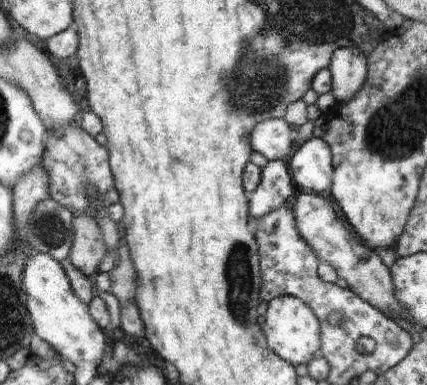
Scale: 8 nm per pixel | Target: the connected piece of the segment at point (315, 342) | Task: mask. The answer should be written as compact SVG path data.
M292 295L273 298L261 318L261 330L269 349L292 366L309 363L316 357L320 348L320 325L315 314Z

